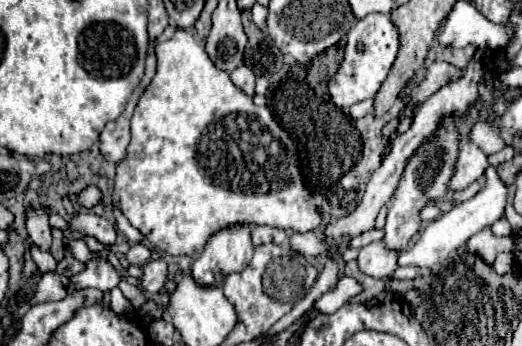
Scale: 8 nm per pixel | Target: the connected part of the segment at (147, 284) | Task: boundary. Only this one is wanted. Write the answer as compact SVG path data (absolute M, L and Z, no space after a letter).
M154 259L144 265L144 277L142 277L142 287L144 291L158 293L168 277L168 263L164 259Z

